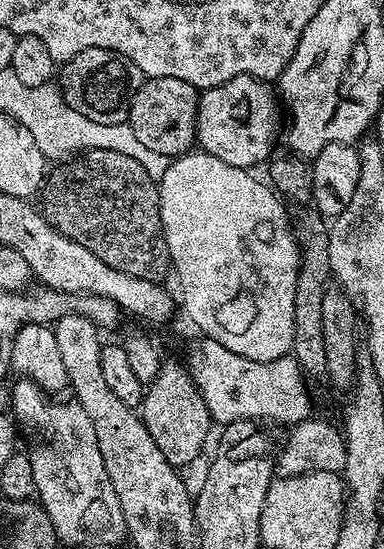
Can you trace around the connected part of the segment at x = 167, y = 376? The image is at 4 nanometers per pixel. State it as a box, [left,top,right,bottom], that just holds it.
[139,361,209,469]

